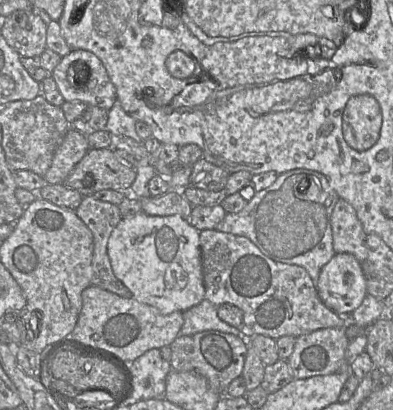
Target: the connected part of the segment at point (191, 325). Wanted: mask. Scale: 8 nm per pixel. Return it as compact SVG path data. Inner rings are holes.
M204 299L199 304L183 312L183 325L180 335L188 336L208 330L217 330L243 337L240 330L218 317L216 306Z

